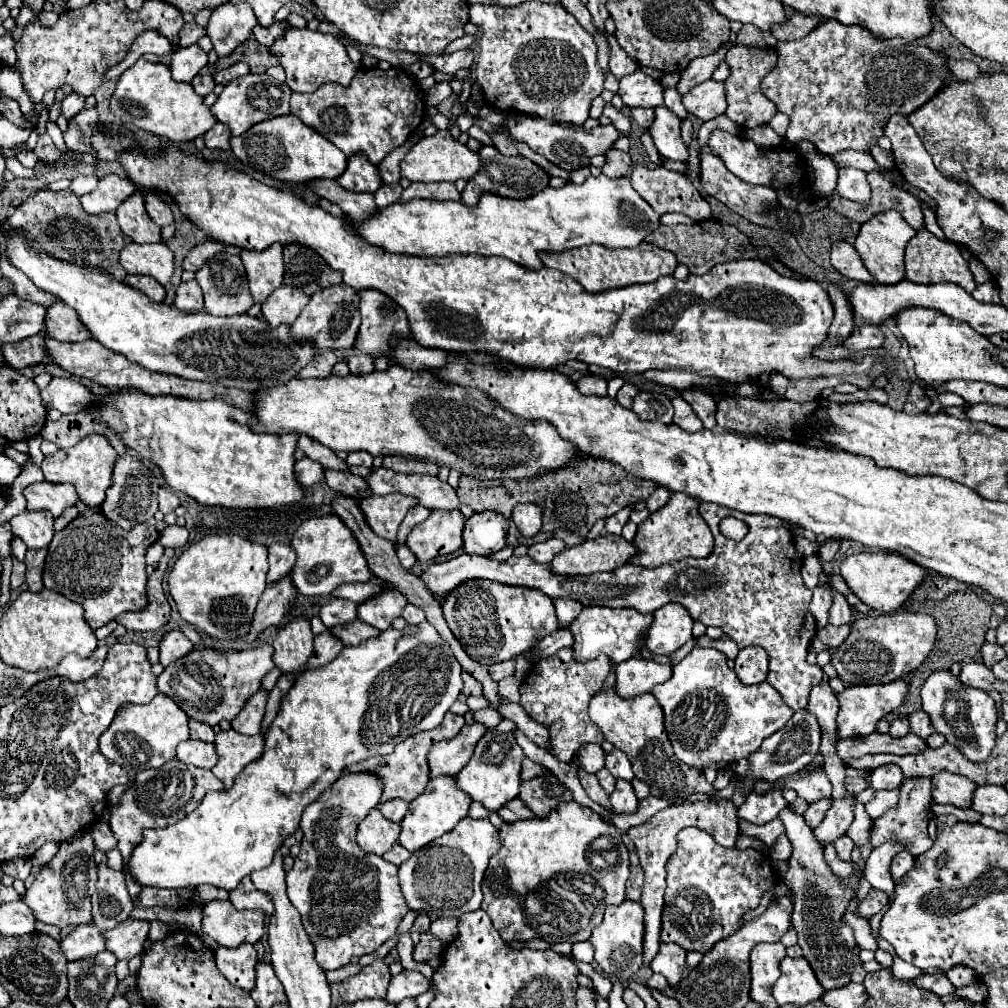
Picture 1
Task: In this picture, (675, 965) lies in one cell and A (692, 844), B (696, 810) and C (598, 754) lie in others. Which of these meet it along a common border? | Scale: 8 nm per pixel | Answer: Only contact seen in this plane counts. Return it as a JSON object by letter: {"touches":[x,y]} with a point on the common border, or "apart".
{"A":{"touches":[675,943]},"B":{"touches":[655,954]},"C":"apart"}

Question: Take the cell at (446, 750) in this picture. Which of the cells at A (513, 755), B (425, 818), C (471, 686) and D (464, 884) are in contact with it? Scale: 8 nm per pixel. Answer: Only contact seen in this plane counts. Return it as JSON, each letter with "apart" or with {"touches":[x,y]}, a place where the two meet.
{"A":{"touches":[472,753]},"B":{"touches":[442,775]},"C":"apart","D":"apart"}

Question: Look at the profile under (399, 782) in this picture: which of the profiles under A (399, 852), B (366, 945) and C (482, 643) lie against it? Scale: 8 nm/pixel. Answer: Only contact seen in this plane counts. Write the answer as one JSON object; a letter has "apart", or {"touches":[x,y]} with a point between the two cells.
{"A":"apart","B":{"touches":[371,773]},"C":"apart"}

